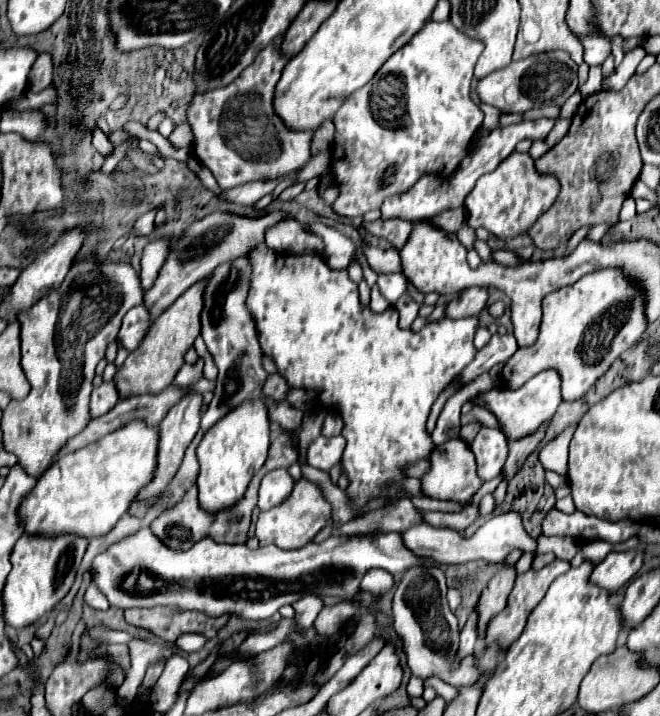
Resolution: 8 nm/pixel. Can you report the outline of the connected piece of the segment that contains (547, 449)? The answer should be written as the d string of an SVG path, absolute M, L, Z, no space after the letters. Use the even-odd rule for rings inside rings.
M575 424L567 426L557 438L547 442L539 450L539 462L545 470L557 472L559 476L567 474L567 448L569 448L569 440L571 440L573 432L575 432Z

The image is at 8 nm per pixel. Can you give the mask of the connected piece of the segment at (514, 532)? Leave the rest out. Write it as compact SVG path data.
M517 512L493 516L469 540L459 536L455 530L451 530L447 526L435 528L435 526L425 524L425 522L413 524L411 528L403 530L401 538L403 538L405 548L409 548L413 554L417 554L421 558L431 558L437 564L461 564L461 562L467 562L467 560L503 562L503 558L507 558L507 554L513 552L513 548L519 548L523 552L535 552L537 550L537 542L523 530L521 516Z

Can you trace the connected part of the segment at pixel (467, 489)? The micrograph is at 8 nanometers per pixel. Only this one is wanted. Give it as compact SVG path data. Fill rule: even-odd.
M447 440L445 444L435 446L429 456L429 470L421 478L421 494L427 498L453 500L467 506L481 484L483 480L477 476L477 464L471 448L463 440Z

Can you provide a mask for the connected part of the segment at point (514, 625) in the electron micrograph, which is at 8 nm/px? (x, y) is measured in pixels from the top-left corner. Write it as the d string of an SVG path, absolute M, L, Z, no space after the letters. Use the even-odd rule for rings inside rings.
M553 560L551 564L547 564L547 566L541 568L541 570L529 570L529 572L525 572L525 574L519 574L517 580L515 580L515 588L513 588L511 594L509 594L509 600L507 600L505 610L499 612L497 616L493 616L493 618L489 620L489 624L487 624L487 630L485 630L485 646L497 642L499 648L501 648L501 652L505 652L505 650L521 636L521 632L523 632L523 628L525 628L525 622L527 622L527 616L529 616L531 610L541 602L541 598L545 596L545 592L547 592L547 588L551 586L551 582L553 582L557 576L565 574L569 568L571 568L569 562L565 562L565 560Z

